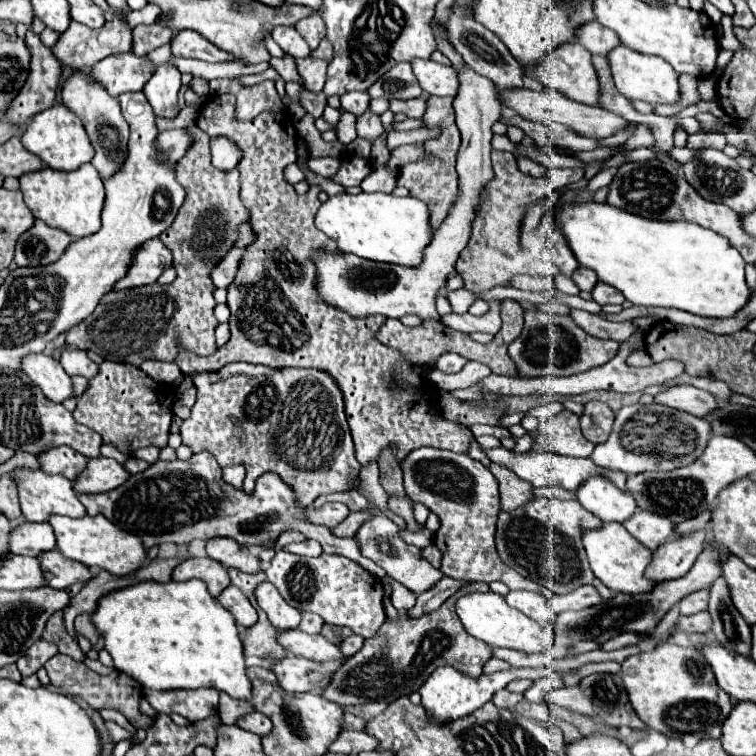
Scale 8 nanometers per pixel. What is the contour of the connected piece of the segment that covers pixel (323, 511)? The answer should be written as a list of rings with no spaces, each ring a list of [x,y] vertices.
[[[325,503],[321,509],[315,509],[315,507],[305,509],[305,517],[313,525],[323,525],[329,529],[339,525],[347,515],[349,515],[349,509],[343,503]]]

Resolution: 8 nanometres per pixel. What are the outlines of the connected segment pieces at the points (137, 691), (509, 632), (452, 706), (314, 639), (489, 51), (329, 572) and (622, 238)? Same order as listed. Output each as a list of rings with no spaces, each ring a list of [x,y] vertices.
[[[57,655],[53,659],[49,659],[45,663],[45,669],[49,673],[49,679],[51,679],[51,685],[55,685],[57,689],[61,689],[63,693],[67,695],[73,695],[73,697],[81,697],[85,699],[93,709],[103,709],[103,707],[111,707],[111,709],[117,709],[119,713],[123,713],[131,723],[135,723],[137,727],[143,727],[147,729],[149,727],[149,721],[153,721],[151,717],[143,717],[139,713],[139,699],[141,699],[141,687],[139,683],[135,683],[133,679],[129,679],[129,687],[121,687],[119,681],[115,679],[115,683],[103,683],[105,679],[99,679],[99,673],[91,671],[85,663],[77,663],[73,661],[71,657],[65,657],[65,655]]]
[[[471,593],[457,601],[457,615],[465,625],[465,631],[475,639],[491,645],[491,647],[505,647],[517,649],[523,653],[541,653],[553,645],[553,631],[551,627],[541,629],[537,621],[525,617],[521,611],[507,605],[507,601],[497,593]]]
[[[441,667],[431,673],[429,681],[425,681],[425,685],[419,689],[419,693],[423,697],[423,707],[429,713],[429,717],[437,723],[447,723],[447,721],[455,721],[455,719],[471,715],[473,711],[483,707],[487,701],[491,701],[495,691],[499,691],[501,687],[507,687],[509,681],[519,679],[519,677],[537,679],[537,671],[535,669],[509,669],[509,671],[481,675],[475,679],[475,677],[459,673],[453,667]]]
[[[291,629],[291,631],[279,633],[277,639],[295,657],[305,657],[317,663],[327,663],[327,661],[343,663],[347,659],[339,649],[339,645],[327,641],[323,635],[307,635],[299,629]]]
[[[451,7],[451,15],[449,15],[449,23],[447,23],[447,31],[443,31],[445,37],[449,37],[451,45],[455,45],[457,53],[461,53],[463,61],[467,65],[471,65],[471,69],[475,69],[475,73],[491,79],[499,91],[503,89],[517,89],[523,87],[523,69],[519,69],[517,59],[509,53],[509,49],[499,41],[499,37],[495,33],[489,33],[489,29],[485,29],[481,23],[477,23],[471,15],[465,13],[465,9],[457,9]]]
[[[277,551],[265,573],[291,607],[317,613],[329,625],[349,627],[353,633],[367,639],[373,637],[381,621],[385,621],[381,581],[351,559],[327,553],[319,559],[301,559],[293,553]]]
[[[595,201],[565,205],[557,215],[557,225],[561,225],[579,265],[593,269],[603,283],[621,291],[633,305],[673,307],[693,315],[721,319],[735,317],[751,299],[753,291],[745,281],[745,261],[741,253],[723,235],[701,225],[689,221],[653,221]]]

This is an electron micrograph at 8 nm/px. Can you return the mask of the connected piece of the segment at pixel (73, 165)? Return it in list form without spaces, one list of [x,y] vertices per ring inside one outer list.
[[[53,105],[45,109],[43,113],[37,113],[27,125],[21,137],[21,143],[27,151],[37,155],[47,167],[55,171],[75,171],[83,163],[89,163],[95,155],[95,149],[83,129],[81,119],[73,111],[69,111],[65,105]]]

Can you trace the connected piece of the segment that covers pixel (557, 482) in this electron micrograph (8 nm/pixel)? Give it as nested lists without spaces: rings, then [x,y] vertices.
[[[503,447],[487,449],[485,455],[487,455],[493,463],[507,465],[507,467],[513,469],[521,479],[529,481],[533,487],[551,487],[551,485],[555,485],[555,487],[563,487],[563,489],[567,489],[567,491],[577,491],[587,479],[591,479],[593,475],[601,475],[601,477],[607,477],[613,485],[617,485],[621,491],[627,491],[627,489],[625,489],[627,473],[621,473],[621,471],[615,471],[615,469],[599,467],[599,465],[595,465],[591,459],[575,459],[575,457],[561,457],[561,455],[551,455],[551,453],[533,453],[533,451],[515,455],[513,451],[507,451],[507,449],[503,449]]]

